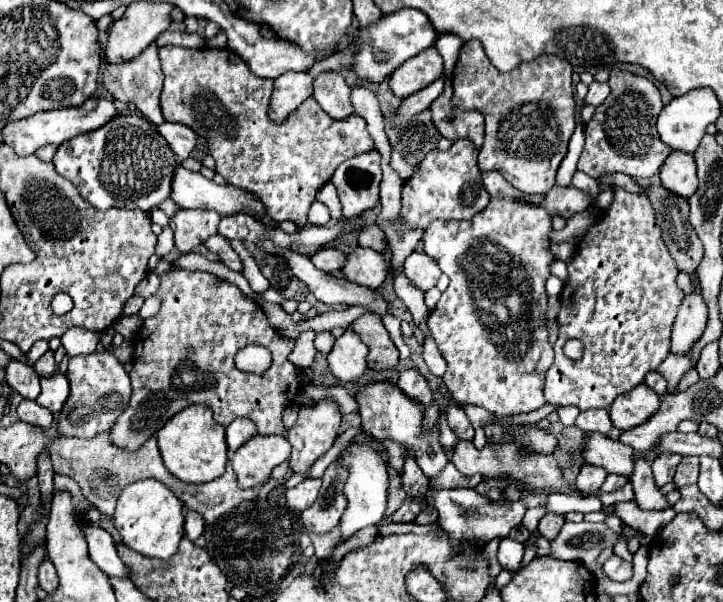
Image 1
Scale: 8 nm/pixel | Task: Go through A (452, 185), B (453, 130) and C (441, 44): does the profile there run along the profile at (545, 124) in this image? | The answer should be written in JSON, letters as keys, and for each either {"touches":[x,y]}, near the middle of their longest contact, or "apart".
{"A":{"touches":[478,160]},"B":{"touches":[469,109]},"C":{"touches":[457,58]}}

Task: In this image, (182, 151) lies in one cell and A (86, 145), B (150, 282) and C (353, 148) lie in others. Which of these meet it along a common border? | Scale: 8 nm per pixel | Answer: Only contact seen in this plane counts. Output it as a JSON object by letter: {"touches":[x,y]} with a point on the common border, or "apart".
{"A":{"touches":[168,144]},"B":"apart","C":{"touches":[183,124]}}

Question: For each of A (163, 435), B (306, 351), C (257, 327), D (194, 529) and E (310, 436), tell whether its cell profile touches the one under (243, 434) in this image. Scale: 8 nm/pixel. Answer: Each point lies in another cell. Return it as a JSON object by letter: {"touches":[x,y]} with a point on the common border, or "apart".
{"A":{"touches":[226,442]},"B":"apart","C":{"touches":[244,417]},"D":"apart","E":"apart"}

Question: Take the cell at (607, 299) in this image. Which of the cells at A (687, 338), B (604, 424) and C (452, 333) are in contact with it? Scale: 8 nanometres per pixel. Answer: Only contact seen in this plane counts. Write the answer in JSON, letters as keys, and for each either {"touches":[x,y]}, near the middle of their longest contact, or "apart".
{"A":{"touches":[673,321]},"B":{"touches":[594,408]},"C":{"touches":[546,372]}}

